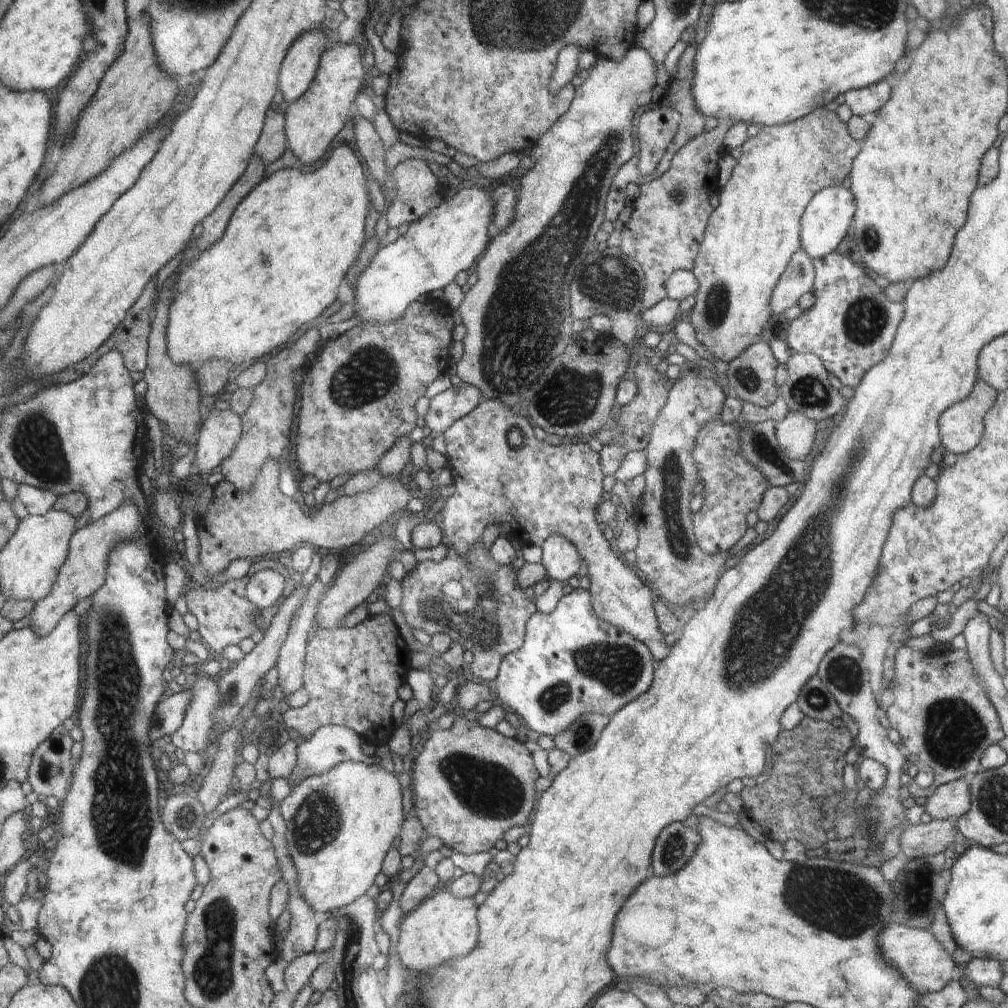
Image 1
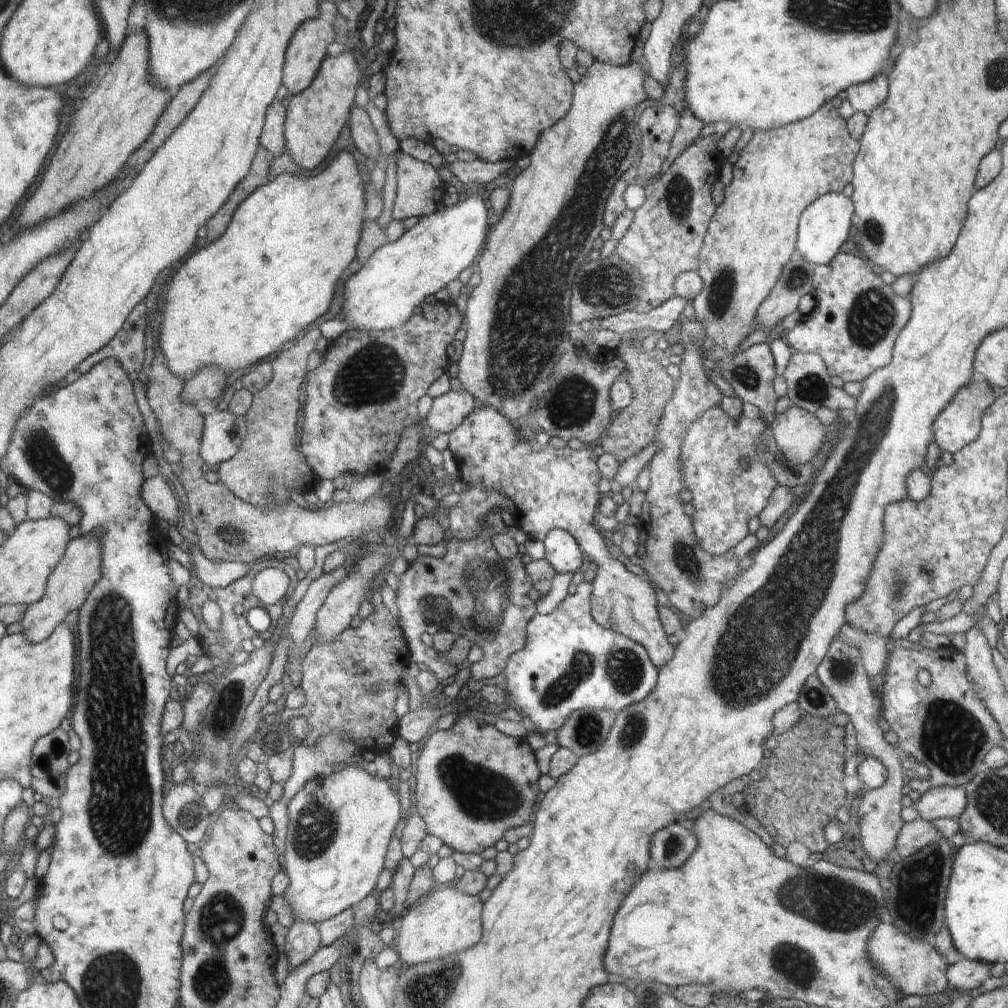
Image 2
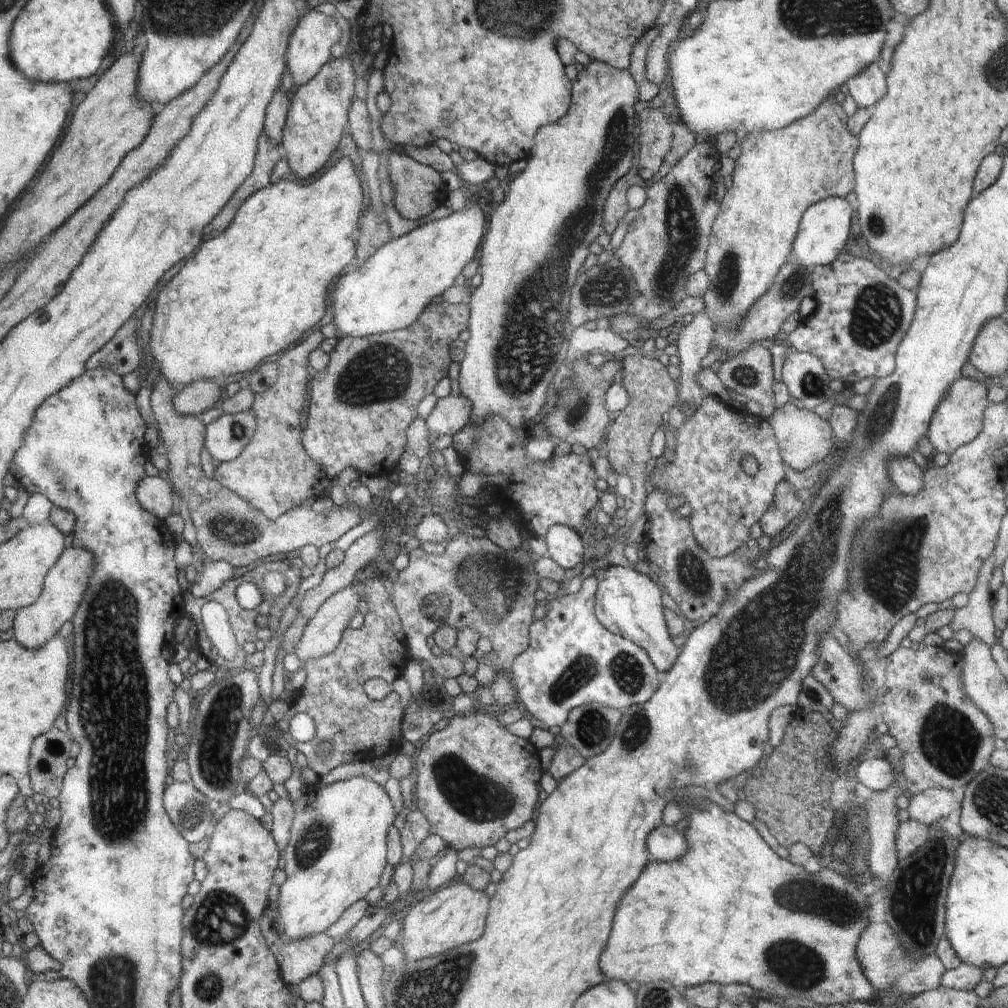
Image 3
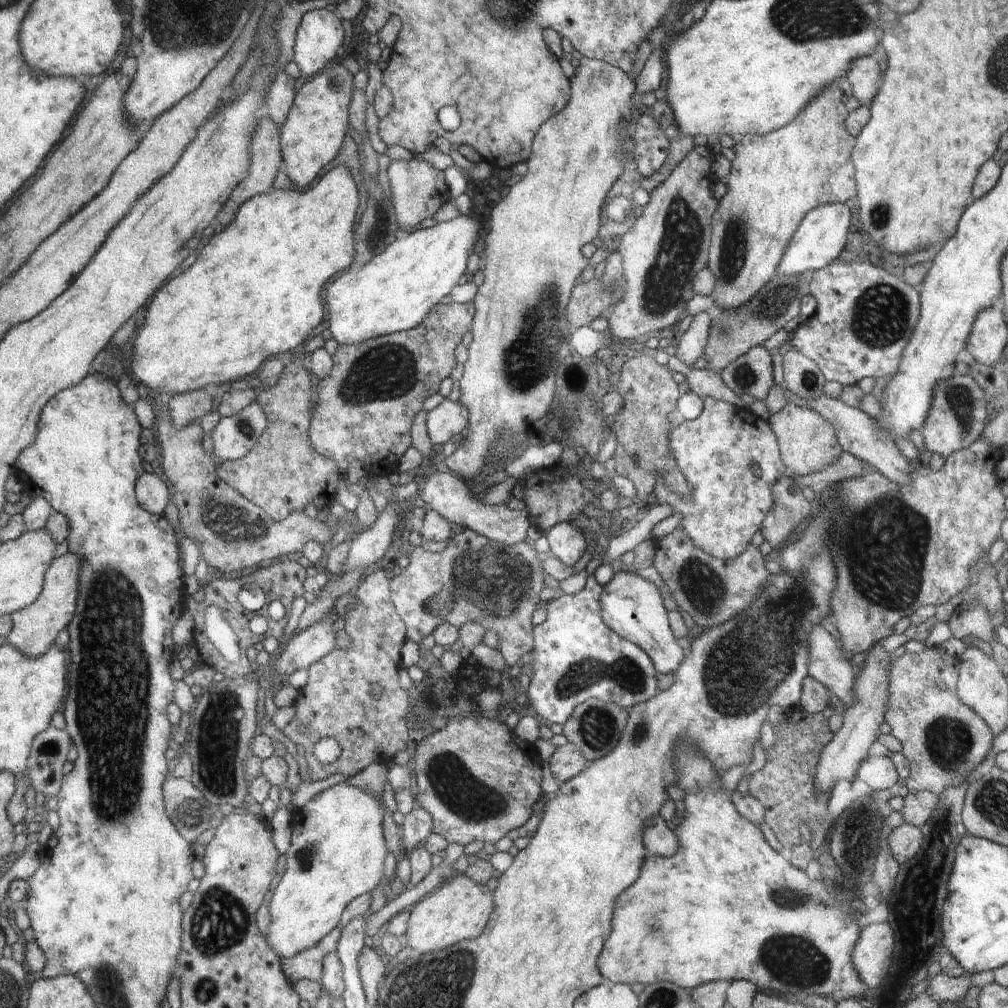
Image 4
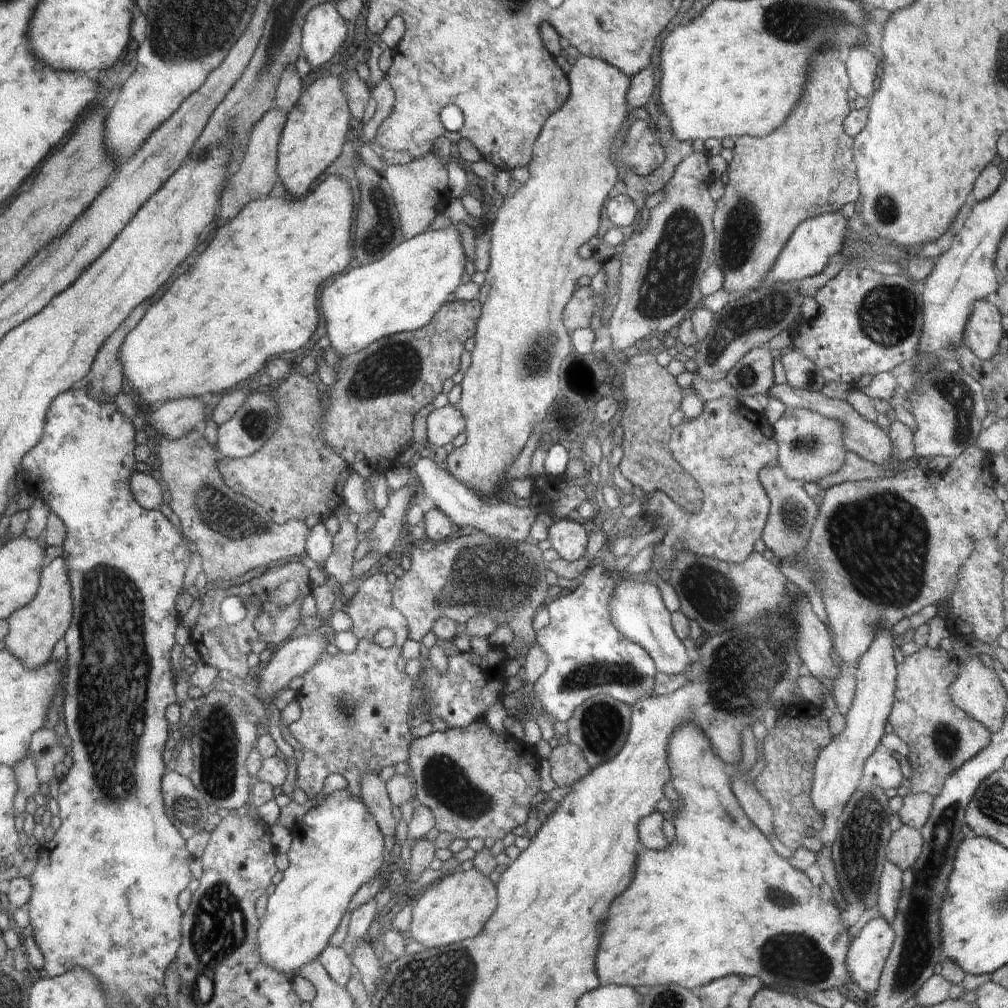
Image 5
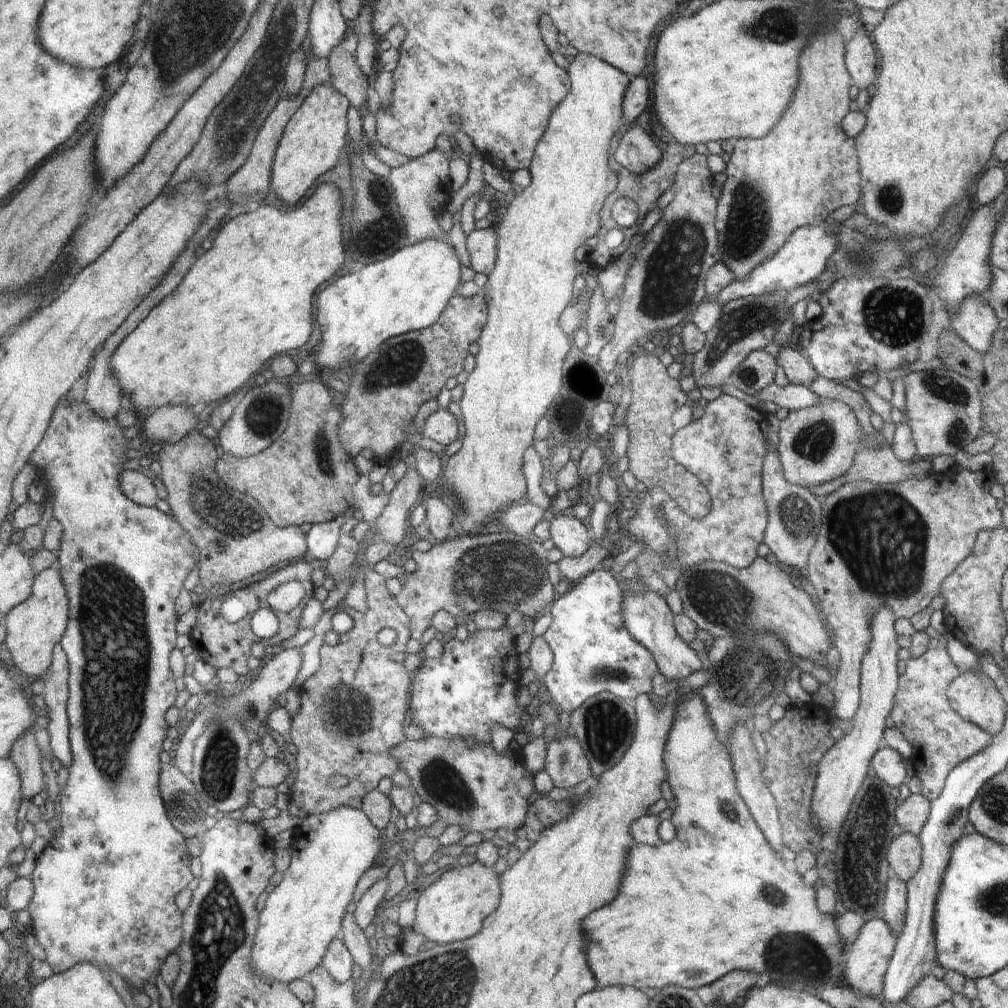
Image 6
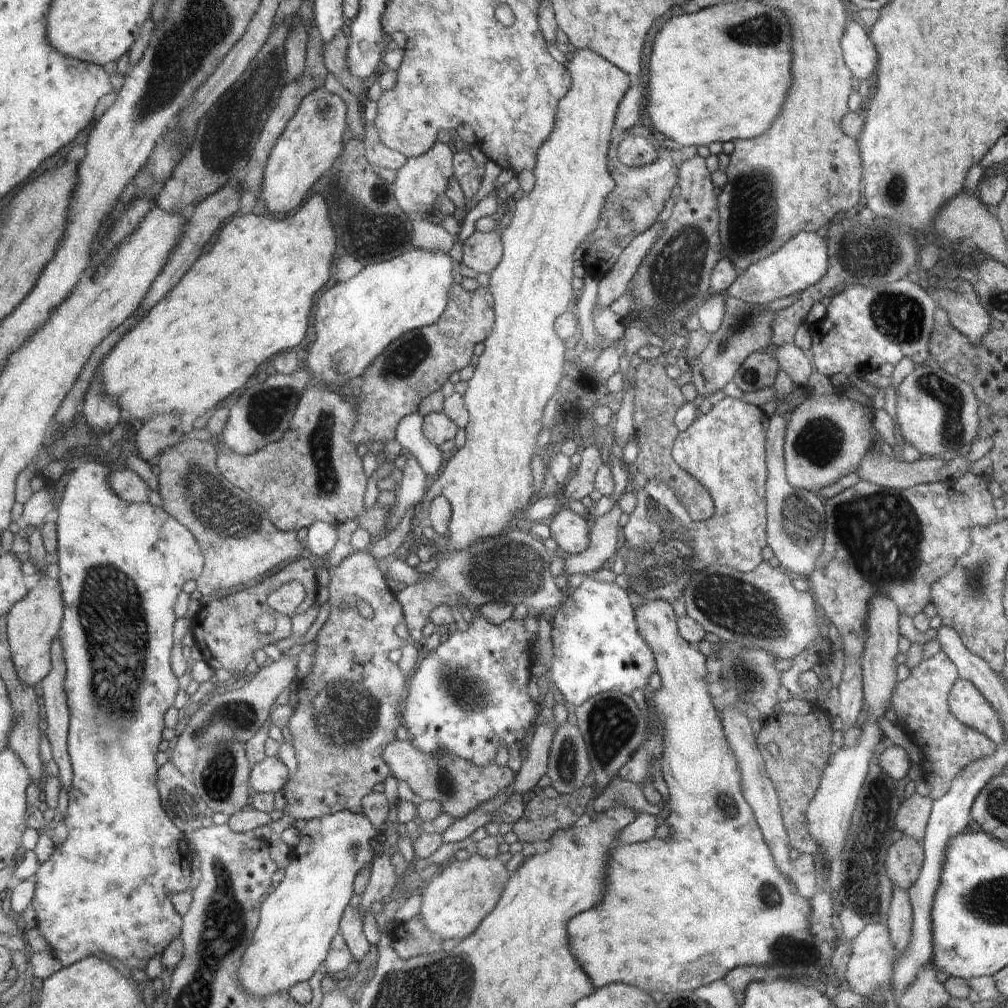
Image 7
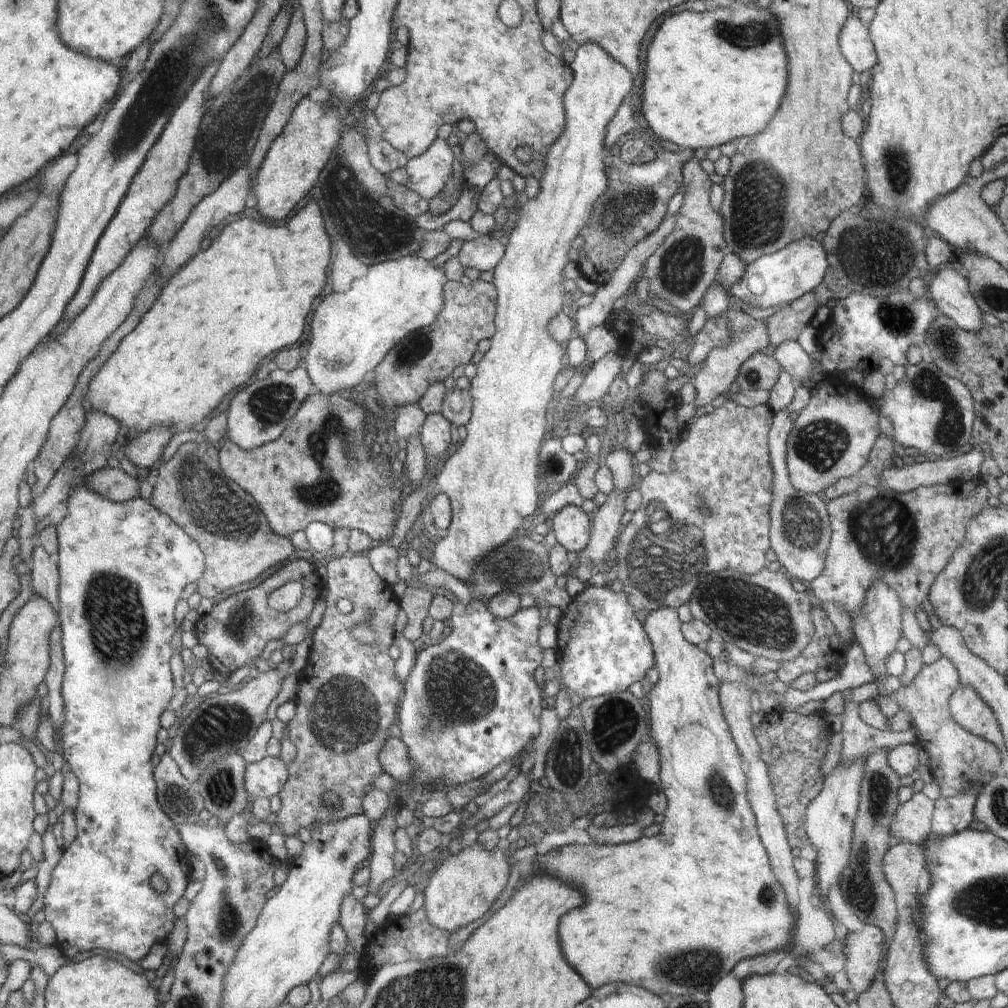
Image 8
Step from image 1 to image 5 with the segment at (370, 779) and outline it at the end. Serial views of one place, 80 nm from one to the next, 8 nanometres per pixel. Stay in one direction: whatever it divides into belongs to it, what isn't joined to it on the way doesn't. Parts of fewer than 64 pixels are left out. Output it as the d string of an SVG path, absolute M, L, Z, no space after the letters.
M347 790L335 791L319 805L310 808L302 822L295 823L292 833L293 841L287 852L288 868L268 897L259 930L259 948L263 960L288 979L298 975L326 950L342 916L347 912L350 899L362 884L366 884L380 870L384 858L384 842L374 814L366 808L361 798L352 797Z

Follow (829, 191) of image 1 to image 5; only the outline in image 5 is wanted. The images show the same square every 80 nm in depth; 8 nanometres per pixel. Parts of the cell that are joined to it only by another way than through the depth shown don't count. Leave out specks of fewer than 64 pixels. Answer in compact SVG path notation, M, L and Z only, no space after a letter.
M828 213L806 219L795 228L789 242L783 248L772 272L766 276L772 281L797 284L802 279L819 275L827 267L829 260L840 252L845 252L844 246L848 237L847 219L839 213Z

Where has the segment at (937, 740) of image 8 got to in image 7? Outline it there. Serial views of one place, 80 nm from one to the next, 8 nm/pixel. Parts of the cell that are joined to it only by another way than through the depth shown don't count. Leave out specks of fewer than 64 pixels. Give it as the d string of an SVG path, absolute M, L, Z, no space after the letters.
M941 650L932 658L916 664L916 668L910 670L908 678L897 682L891 699L891 706L898 717L895 724L922 754L919 765L922 778L930 787L928 798L931 801L940 799L940 796L948 792L951 779L958 776L960 770L964 770L974 760L992 756L996 752L994 742L974 728L961 724L950 713L948 694L958 678L956 666Z

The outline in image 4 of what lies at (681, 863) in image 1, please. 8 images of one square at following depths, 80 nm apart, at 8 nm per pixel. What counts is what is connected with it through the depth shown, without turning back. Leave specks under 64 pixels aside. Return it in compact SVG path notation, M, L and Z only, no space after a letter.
M656 816L644 832L644 846L654 855L669 857L679 851L678 833L661 816Z

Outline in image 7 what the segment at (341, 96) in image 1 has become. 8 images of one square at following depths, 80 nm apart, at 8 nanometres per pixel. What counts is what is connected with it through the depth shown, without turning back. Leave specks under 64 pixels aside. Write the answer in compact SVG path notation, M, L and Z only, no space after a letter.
M317 89L308 95L299 106L295 117L287 125L283 135L271 152L267 164L265 186L259 196L272 212L288 214L292 212L308 194L312 184L332 168L342 152L342 140L346 130L346 106L338 94Z

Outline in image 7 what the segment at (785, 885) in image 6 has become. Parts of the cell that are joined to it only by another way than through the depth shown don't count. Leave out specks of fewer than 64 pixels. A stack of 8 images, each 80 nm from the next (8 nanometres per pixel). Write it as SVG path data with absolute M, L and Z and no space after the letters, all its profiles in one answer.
M648 600L642 602L635 608L636 624L639 626L640 636L651 646L651 652L655 656L655 662L658 666L657 674L661 677L662 686L660 692L655 692L656 715L660 721L657 728L660 728L661 735L660 744L660 766L662 777L666 782L670 798L670 816L664 820L670 836L666 840L654 838L648 842L634 844L615 844L612 847L611 862L609 863L608 875L608 900L604 900L604 904L599 904L600 908L590 908L588 912L582 912L580 916L576 916L576 920L572 922L572 944L576 944L576 956L580 956L580 965L583 970L591 977L595 984L595 989L607 987L608 984L622 983L626 985L640 988L647 993L672 992L672 990L690 990L694 991L700 986L708 986L716 981L724 978L734 966L744 966L744 964L760 964L760 966L768 966L777 972L780 980L800 980L804 974L808 977L822 979L822 975L826 975L826 966L830 964L831 957L834 956L834 942L823 941L811 932L811 901L807 897L800 896L799 889L792 882L791 878L784 876L778 865L774 864L774 856L768 849L767 842L764 841L763 834L760 834L760 828L756 824L754 810L746 804L747 800L743 796L743 788L740 784L742 774L739 772L739 762L736 760L735 753L732 752L731 746L727 742L726 730L723 724L720 724L721 718L718 718L718 712L714 708L714 701L710 692L708 692L708 683L704 680L706 672L706 658L694 650L690 644L684 640L682 634L678 634L679 628L676 628L676 616L674 610L668 602L659 600Z

